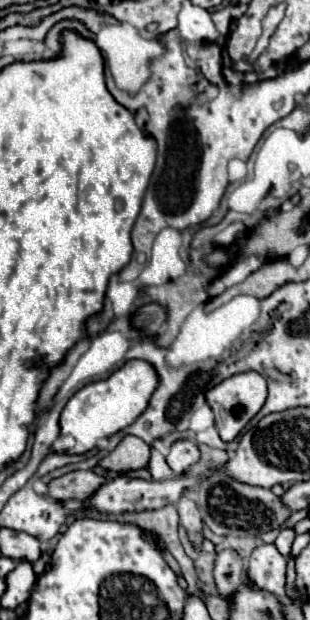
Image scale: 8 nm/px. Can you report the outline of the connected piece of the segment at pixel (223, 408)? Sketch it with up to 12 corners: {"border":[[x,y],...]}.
{"border":[[261,374],[207,390],[221,440],[233,440],[265,404]]}

